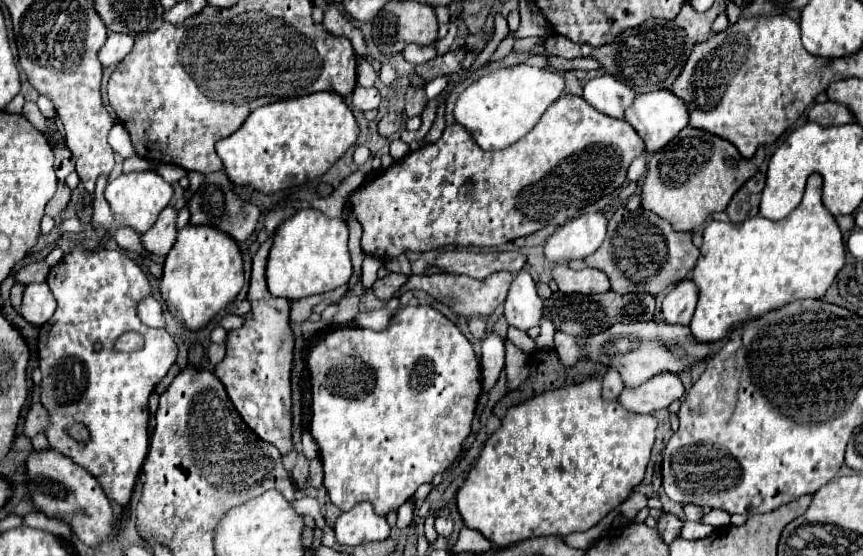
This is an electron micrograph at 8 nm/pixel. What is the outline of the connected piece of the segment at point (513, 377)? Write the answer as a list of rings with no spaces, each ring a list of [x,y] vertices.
[[[505,343],[507,349],[507,357],[505,357],[505,373],[507,373],[507,387],[509,391],[515,391],[529,375],[529,367],[527,367],[527,355],[523,351],[519,351],[517,347],[513,347],[513,343]]]

